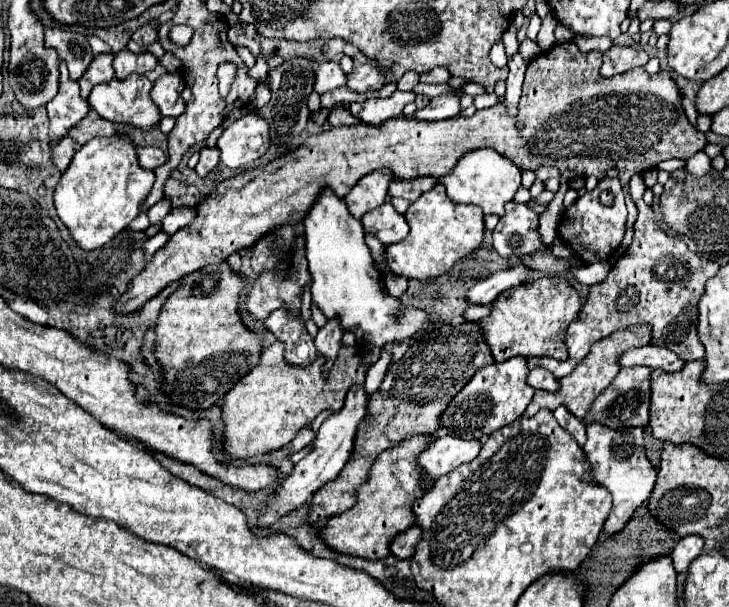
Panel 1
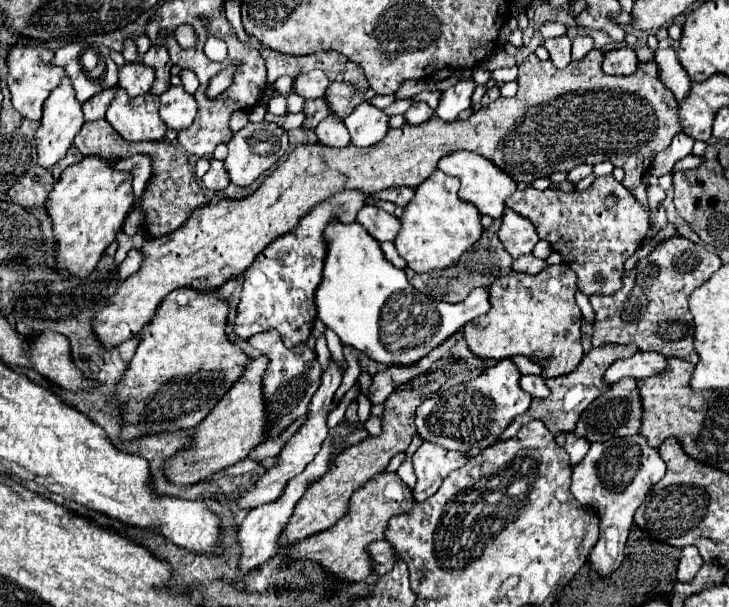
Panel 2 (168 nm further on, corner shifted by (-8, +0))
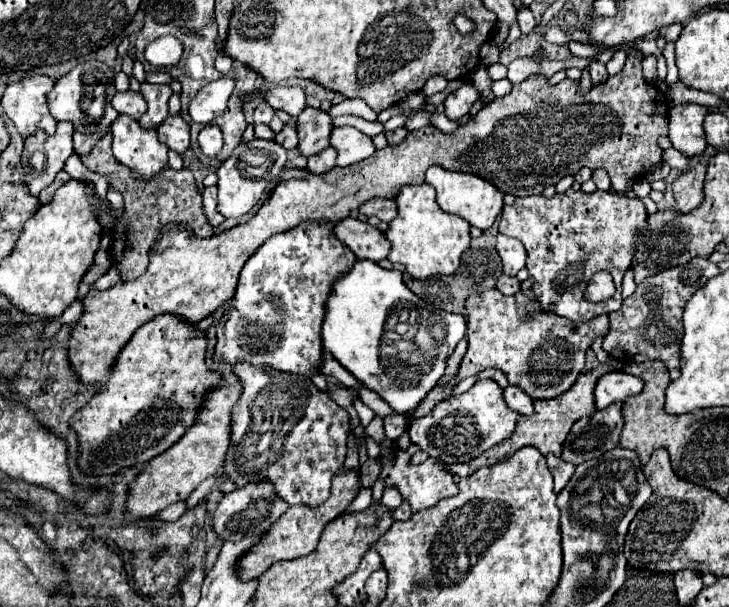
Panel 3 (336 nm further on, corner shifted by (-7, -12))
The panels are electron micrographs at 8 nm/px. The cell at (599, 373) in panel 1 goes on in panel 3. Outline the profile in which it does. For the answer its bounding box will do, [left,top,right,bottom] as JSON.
[447,364,617,478]

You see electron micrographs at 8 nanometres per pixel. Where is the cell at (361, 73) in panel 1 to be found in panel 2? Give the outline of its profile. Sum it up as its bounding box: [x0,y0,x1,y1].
[324,82,376,118]

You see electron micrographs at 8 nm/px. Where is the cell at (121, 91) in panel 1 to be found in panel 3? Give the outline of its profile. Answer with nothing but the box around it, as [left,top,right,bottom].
[111,116,167,180]

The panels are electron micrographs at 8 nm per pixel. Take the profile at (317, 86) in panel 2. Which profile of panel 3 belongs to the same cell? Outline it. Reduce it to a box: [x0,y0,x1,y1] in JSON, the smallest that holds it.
[265,88,307,118]

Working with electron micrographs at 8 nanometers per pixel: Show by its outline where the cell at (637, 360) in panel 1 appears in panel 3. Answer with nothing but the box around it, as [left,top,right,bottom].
[595,372,643,410]

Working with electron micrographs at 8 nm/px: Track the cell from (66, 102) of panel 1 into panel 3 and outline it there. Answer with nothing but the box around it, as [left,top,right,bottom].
[23,122,73,194]

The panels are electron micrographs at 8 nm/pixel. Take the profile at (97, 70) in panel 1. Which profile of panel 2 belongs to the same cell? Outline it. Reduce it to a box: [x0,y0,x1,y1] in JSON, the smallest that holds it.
[82,88,116,122]

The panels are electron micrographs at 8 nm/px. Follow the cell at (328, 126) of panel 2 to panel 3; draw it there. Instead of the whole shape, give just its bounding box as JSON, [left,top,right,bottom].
[309,148,335,174]

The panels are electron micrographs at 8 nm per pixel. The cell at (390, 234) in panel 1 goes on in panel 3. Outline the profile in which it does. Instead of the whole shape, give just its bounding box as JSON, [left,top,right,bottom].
[335,218,391,262]

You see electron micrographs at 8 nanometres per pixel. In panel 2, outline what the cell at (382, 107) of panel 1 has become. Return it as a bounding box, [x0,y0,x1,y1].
[346,102,388,148]

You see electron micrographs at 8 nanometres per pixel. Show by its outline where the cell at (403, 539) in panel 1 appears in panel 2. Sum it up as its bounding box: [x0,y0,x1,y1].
[366,540,398,576]

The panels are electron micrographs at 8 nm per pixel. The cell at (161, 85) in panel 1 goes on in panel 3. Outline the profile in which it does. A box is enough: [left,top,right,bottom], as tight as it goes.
[157,112,189,156]

